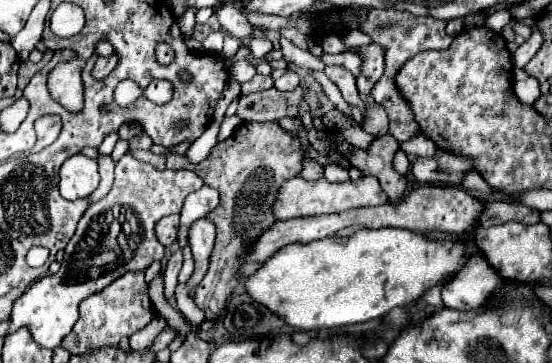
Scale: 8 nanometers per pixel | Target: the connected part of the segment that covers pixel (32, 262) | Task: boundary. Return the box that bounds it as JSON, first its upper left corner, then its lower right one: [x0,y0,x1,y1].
[26,247,49,268]

